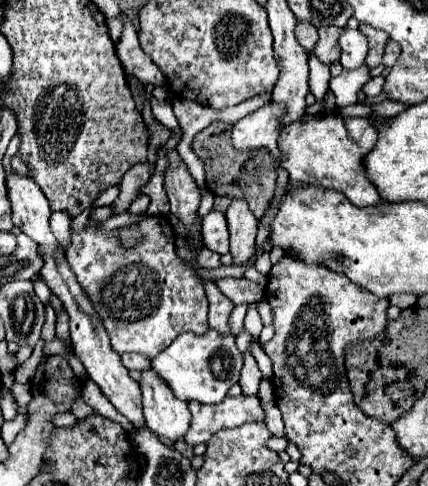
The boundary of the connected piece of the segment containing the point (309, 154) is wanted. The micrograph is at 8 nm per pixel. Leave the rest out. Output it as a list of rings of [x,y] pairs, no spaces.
[[[324,113],[324,115],[318,115],[310,121],[288,123],[286,127],[282,127],[280,137],[278,137],[278,149],[280,149],[280,155],[282,155],[280,157],[280,167],[288,171],[288,175],[292,177],[294,183],[332,187],[332,189],[344,193],[350,199],[350,203],[354,203],[356,207],[382,205],[386,201],[380,199],[376,187],[368,181],[368,177],[364,173],[364,163],[362,163],[364,155],[368,151],[372,151],[376,139],[378,139],[378,131],[366,117],[342,117],[338,113]]]

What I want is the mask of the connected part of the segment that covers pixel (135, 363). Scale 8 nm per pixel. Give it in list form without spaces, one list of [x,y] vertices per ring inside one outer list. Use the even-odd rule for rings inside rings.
[[[124,353],[124,355],[120,355],[120,359],[122,359],[122,365],[126,367],[126,369],[138,369],[138,371],[142,371],[142,369],[146,369],[148,367],[148,359],[144,359],[144,355],[140,355],[140,353]]]

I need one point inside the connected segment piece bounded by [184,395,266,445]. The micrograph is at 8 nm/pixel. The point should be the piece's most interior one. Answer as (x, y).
(231, 412)

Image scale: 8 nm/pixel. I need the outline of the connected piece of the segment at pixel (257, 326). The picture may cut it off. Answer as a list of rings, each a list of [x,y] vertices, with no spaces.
[[[250,307],[248,313],[246,313],[246,319],[244,319],[244,329],[248,331],[248,335],[250,335],[252,339],[256,339],[256,337],[260,335],[262,327],[264,327],[264,325],[262,325],[262,319],[260,319],[258,311],[256,311],[254,307]]]

